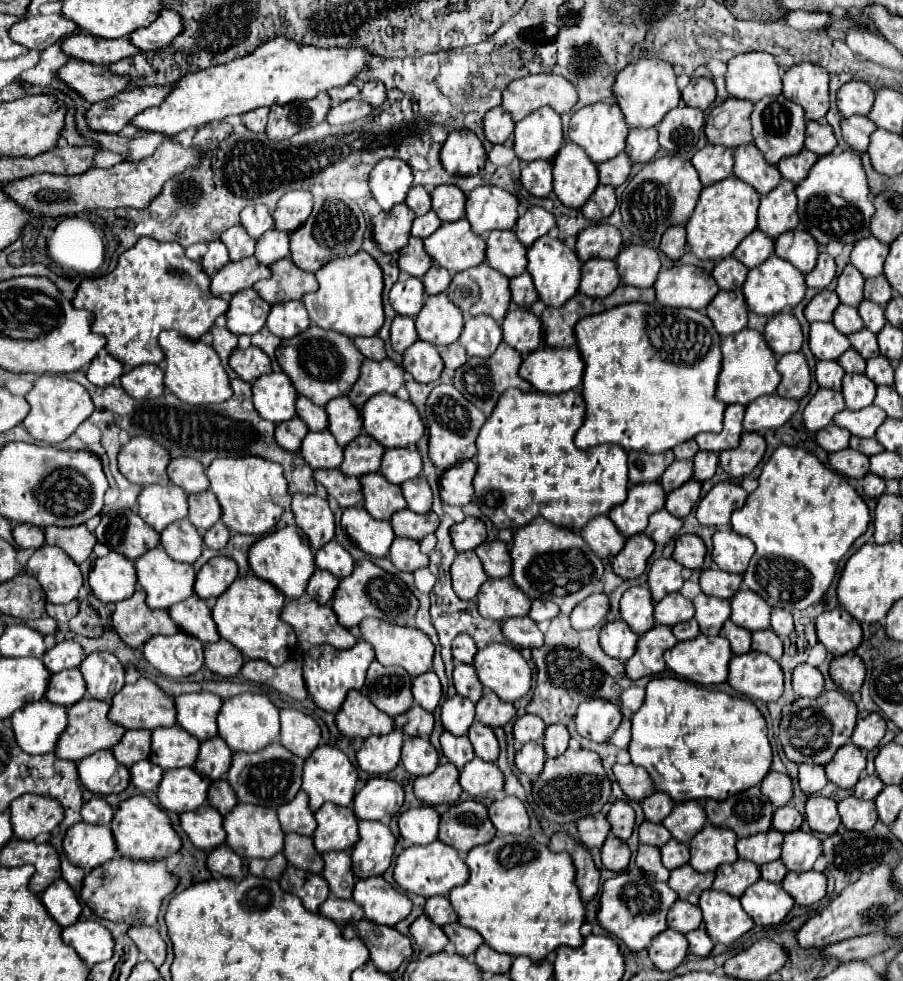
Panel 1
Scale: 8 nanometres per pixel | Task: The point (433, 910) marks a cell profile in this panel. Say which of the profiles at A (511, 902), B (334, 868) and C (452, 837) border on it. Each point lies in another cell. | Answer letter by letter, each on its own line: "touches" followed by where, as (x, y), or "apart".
A: touches (453, 909)
B: apart
C: apart

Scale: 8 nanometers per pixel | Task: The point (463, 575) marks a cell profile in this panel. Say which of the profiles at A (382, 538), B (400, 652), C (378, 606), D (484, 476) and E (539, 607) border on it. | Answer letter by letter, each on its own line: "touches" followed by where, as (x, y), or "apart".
A: apart
B: apart
C: apart
D: apart
E: apart

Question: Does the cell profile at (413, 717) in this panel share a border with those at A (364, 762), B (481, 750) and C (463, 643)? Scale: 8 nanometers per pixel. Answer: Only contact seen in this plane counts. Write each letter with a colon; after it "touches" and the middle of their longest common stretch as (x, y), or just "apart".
A: touches (400, 730)
B: apart
C: apart

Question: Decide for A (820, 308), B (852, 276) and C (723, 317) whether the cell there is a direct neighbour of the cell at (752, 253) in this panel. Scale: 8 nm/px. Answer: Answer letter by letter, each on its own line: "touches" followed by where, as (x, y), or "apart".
A: apart
B: apart
C: apart

